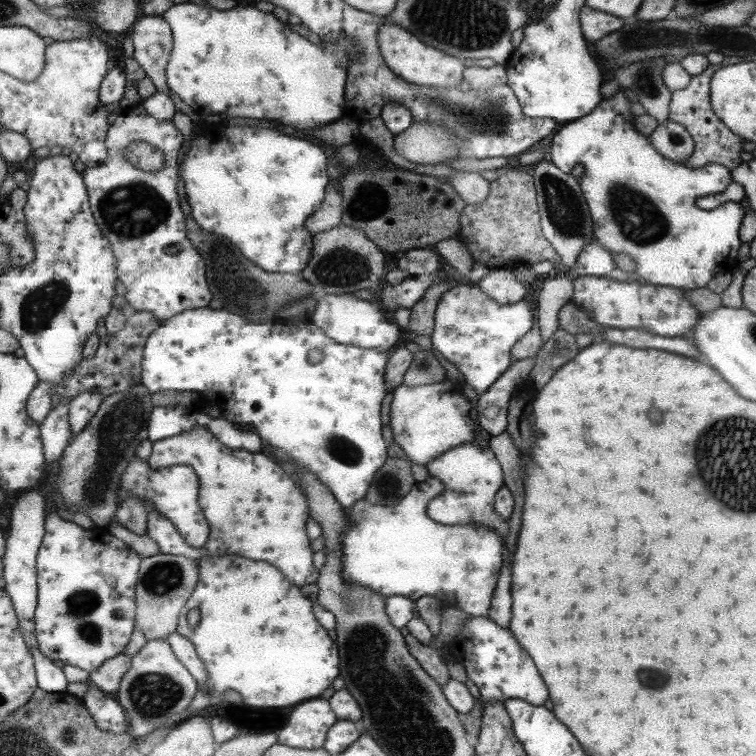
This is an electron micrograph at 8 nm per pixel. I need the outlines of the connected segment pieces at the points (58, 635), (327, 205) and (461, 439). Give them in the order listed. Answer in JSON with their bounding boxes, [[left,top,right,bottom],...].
[[36,512,142,673],[305,184,342,233],[389,378,479,465]]

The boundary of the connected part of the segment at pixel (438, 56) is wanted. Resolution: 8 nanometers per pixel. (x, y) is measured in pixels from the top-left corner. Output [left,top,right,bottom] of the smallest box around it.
[379,21,466,89]

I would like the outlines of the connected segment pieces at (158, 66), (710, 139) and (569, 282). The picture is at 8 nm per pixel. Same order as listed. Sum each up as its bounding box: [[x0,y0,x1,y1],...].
[[132,15,173,94],[668,64,745,171],[538,273,574,343]]

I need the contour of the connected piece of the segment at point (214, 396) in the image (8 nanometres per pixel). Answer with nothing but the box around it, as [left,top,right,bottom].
[141,307,392,509]

